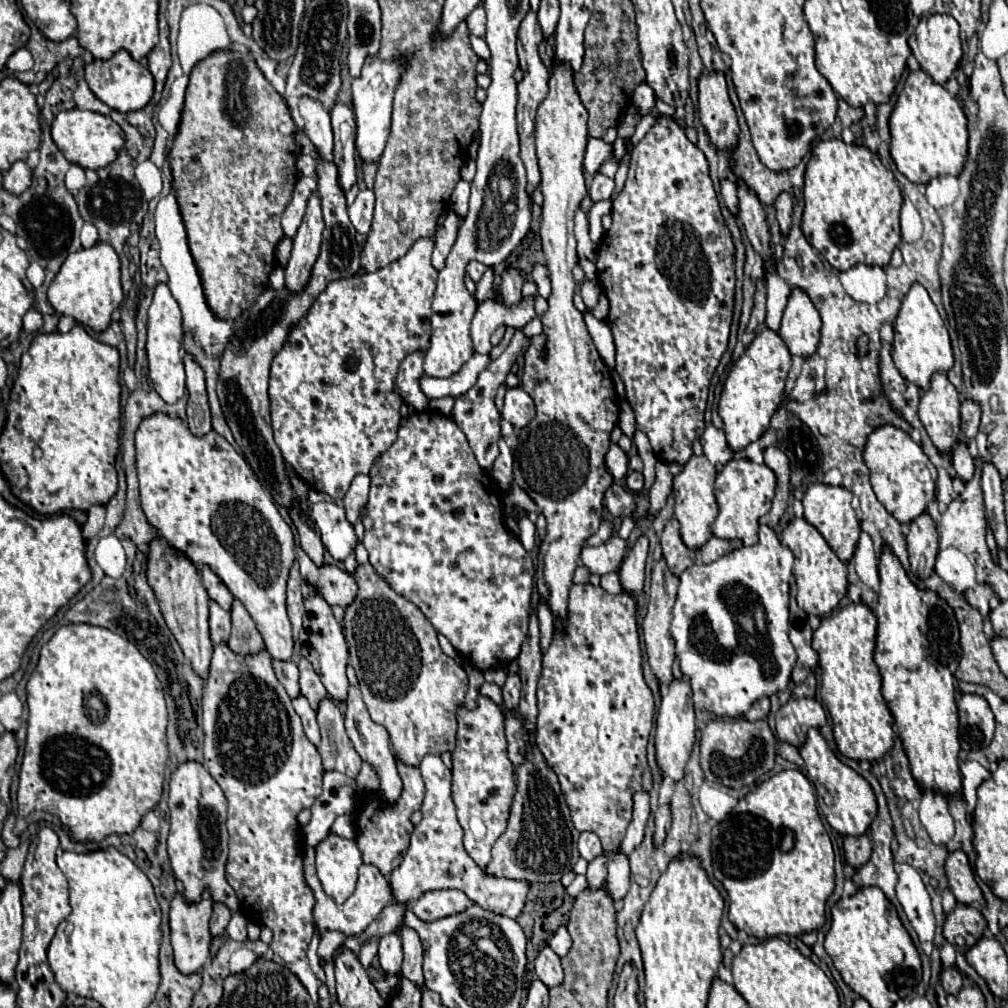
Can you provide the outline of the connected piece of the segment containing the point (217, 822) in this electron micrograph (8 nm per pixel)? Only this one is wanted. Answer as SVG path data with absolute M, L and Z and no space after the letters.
M194 760L180 764L170 778L170 836L168 856L174 876L184 884L186 900L198 900L202 890L208 888L214 902L224 902L232 912L238 912L240 904L226 882L224 864L228 858L228 830L226 830L226 796L218 782L206 772L206 768Z

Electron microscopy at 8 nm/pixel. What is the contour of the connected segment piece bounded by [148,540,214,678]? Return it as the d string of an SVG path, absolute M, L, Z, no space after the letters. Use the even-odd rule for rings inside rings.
M154 540L150 544L150 554L148 554L148 584L156 592L156 598L160 602L166 624L168 624L170 632L176 636L184 656L192 660L194 672L198 676L206 678L208 666L210 666L210 656L214 650L210 632L208 632L208 602L210 602L210 598L202 586L196 566L188 558L180 556L170 546L166 546L162 540Z

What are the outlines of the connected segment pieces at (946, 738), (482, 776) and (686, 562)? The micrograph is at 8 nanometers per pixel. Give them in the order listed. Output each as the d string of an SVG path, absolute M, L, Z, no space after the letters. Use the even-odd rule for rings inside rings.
M882 548L878 560L880 572L880 590L878 590L878 638L874 660L882 674L882 694L888 702L894 720L900 728L900 738L910 760L912 776L916 778L922 790L936 790L942 794L952 794L962 788L960 770L958 770L958 708L956 708L956 692L954 692L954 672L960 664L962 646L958 620L954 610L938 592L930 592L928 588L918 588L902 568L900 560L890 552L890 548Z
M478 694L478 706L474 710L468 710L464 704L460 704L458 712L456 712L456 720L458 720L458 734L456 734L456 748L452 752L452 798L454 798L458 822L464 828L464 848L466 848L468 856L480 868L486 868L486 864L490 864L494 840L498 840L498 836L506 830L506 824L508 824L508 818L510 818L510 804L512 804L512 798L514 798L514 788L516 788L516 784L514 784L514 766L510 764L510 760L506 756L504 716L502 716L502 710L490 698ZM472 818L482 820L482 824L486 828L482 838L476 836L470 830L470 820Z
M672 518L666 524L666 528L664 528L662 536L660 536L660 544L662 544L662 554L666 558L666 564L676 576L680 576L688 566L694 564L696 552L686 548L686 544L682 542L680 524L678 524L676 518Z

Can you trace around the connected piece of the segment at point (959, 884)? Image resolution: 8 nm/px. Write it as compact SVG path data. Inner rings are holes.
M954 850L946 858L946 876L948 876L948 886L952 894L956 896L958 902L962 904L984 904L982 890L976 884L974 870L962 850Z

